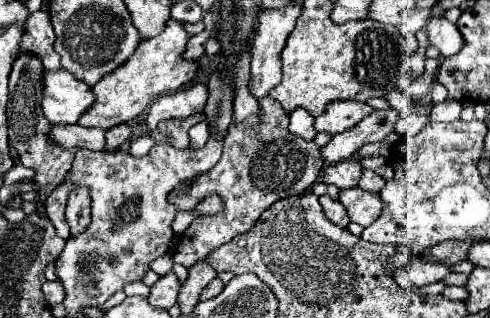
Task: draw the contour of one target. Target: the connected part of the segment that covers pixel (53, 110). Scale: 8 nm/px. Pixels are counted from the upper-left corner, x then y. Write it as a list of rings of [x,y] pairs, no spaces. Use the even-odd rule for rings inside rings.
[[[43,70],[43,100],[41,108],[53,124],[77,124],[79,116],[93,104],[95,94],[85,82],[73,78],[71,72]]]

